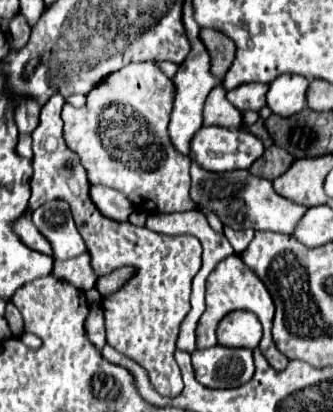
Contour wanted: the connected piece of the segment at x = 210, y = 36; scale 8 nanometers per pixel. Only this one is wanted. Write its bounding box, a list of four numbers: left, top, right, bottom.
[202,29,236,77]

